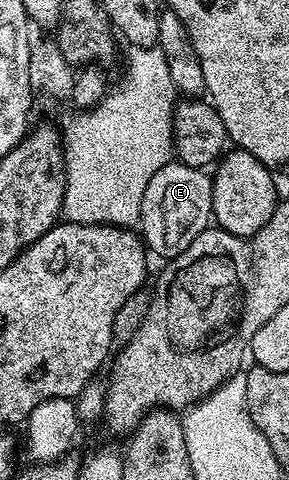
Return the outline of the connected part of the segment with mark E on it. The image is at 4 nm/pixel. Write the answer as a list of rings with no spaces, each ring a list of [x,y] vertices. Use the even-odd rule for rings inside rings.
[[[180,161],[167,162],[149,179],[149,187],[145,187],[145,195],[141,199],[138,228],[143,229],[142,240],[152,254],[160,253],[163,259],[170,259],[209,228],[213,221],[212,180],[208,172]]]

